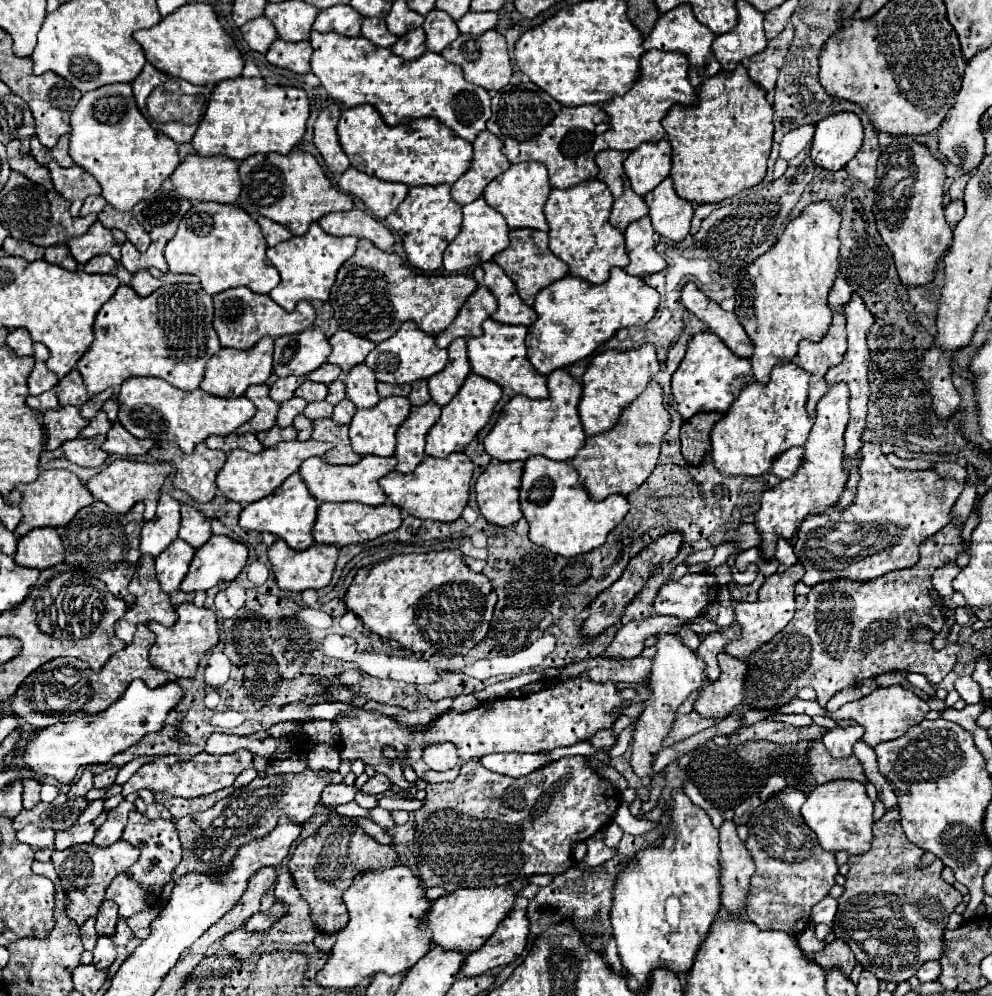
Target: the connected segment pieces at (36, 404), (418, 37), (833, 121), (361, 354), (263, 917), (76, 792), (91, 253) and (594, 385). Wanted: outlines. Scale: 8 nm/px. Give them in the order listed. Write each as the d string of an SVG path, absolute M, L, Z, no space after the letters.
M46 391L46 393L38 395L38 397L28 397L26 399L26 405L30 409L36 409L36 411L42 411L44 413L48 409L58 409L58 399L56 399L54 391Z
M416 27L416 29L404 33L402 37L398 37L398 41L390 49L398 57L402 57L406 61L412 61L412 59L418 59L426 51L424 39L426 39L424 37L424 29L422 27Z
M840 111L816 123L810 157L824 169L842 169L862 147L864 127L856 113Z
M336 331L330 337L330 345L332 345L332 353L328 355L328 363L340 365L342 379L348 375L350 367L362 363L366 355L376 347L372 341L362 339L348 331Z
M276 901L276 905L274 905L268 913L256 913L256 915L252 915L252 917L242 925L242 929L246 929L246 931L256 931L256 933L266 931L266 929L282 915L282 911L284 911L284 905L282 905L280 901Z
M84 769L84 771L82 771L82 775L78 777L78 781L70 787L68 795L70 795L70 797L80 797L80 795L86 795L86 793L92 789L92 779L94 779L94 775L92 775L88 769Z
M96 221L88 229L88 233L68 241L68 247L74 259L84 265L96 255L112 255L114 259L120 259L120 247L124 245L124 241L126 235L120 229L106 229Z
M646 343L632 351L608 349L598 353L590 361L586 373L582 375L582 399L578 411L586 435L598 435L608 431L620 417L622 409L644 391L644 385L648 385L648 381L656 375L656 371L658 371L658 357L652 343Z

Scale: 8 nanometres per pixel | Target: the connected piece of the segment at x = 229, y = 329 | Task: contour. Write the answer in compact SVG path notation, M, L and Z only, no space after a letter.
M236 287L222 291L212 297L214 299L214 329L220 337L222 347L232 349L250 349L260 337L280 337L288 333L300 333L304 329L310 329L316 313L314 307L308 301L300 301L292 313L286 313L280 305L276 305L268 295L252 293L248 287Z

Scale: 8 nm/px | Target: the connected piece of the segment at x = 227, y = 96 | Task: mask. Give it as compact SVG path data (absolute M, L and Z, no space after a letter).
M236 77L232 81L220 81L208 101L208 109L204 113L204 119L198 125L198 131L192 139L192 147L202 157L212 155L226 155L232 159L246 159L256 153L290 153L294 145L304 137L306 121L310 117L310 101L304 93L304 89L298 87L282 87L282 85L268 85L262 77Z

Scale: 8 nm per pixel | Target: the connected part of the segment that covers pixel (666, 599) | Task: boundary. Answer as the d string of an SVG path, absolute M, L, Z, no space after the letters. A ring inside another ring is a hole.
M686 573L678 581L670 581L660 587L654 607L658 615L676 615L682 621L690 621L716 599L718 583L712 573Z

